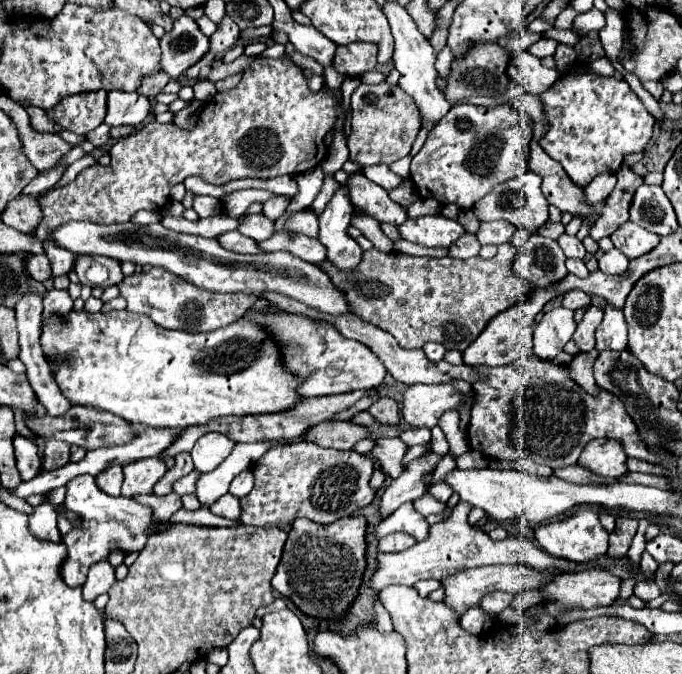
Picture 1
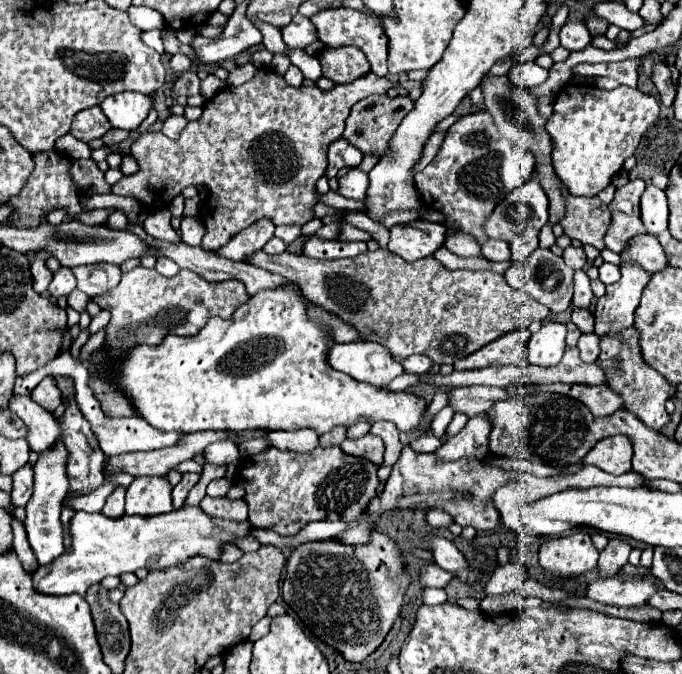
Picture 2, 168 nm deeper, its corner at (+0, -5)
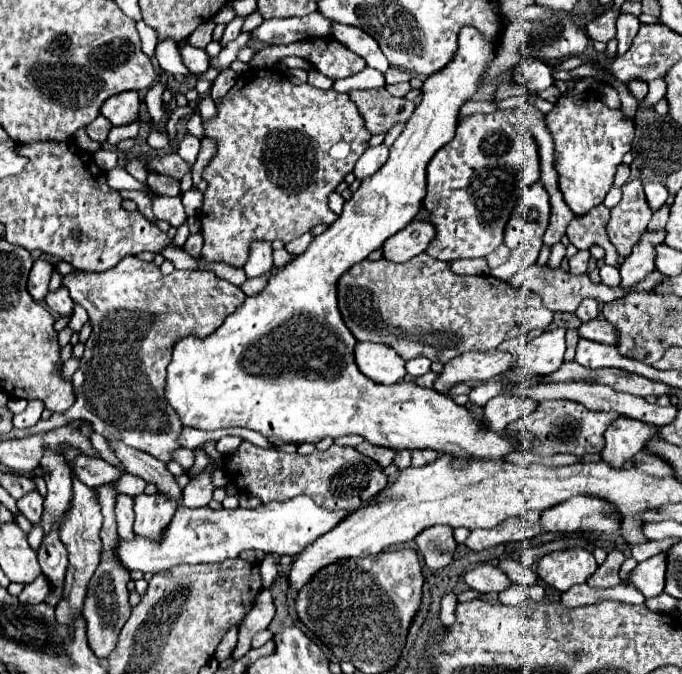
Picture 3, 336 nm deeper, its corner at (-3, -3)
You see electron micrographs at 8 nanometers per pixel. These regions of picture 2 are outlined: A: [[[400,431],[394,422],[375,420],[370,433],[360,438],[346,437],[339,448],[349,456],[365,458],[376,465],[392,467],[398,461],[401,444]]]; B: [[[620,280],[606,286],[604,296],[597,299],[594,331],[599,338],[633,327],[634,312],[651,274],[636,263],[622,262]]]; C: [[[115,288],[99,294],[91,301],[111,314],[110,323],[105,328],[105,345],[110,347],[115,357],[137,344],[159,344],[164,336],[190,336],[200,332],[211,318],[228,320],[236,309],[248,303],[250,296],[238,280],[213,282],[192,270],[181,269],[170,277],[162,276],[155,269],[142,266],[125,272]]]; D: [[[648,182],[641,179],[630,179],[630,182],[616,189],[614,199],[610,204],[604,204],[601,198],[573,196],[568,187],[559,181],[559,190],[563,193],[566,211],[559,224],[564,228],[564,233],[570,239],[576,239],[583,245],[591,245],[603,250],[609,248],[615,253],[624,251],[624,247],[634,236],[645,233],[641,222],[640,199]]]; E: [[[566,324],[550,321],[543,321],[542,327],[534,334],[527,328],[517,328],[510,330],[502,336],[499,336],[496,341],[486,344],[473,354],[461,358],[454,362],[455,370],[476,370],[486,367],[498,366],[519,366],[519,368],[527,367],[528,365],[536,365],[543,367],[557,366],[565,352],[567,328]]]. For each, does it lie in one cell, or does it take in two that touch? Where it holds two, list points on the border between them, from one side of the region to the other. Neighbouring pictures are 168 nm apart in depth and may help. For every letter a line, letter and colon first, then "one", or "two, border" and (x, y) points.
A: two, border (370, 433), (376, 434), (383, 442), (383, 464)
B: one
C: one
D: two, border (607, 205), (610, 212), (610, 221), (602, 239), (605, 246)
E: two, border (532, 334), (529, 337), (524, 353), (524, 357), (529, 364)

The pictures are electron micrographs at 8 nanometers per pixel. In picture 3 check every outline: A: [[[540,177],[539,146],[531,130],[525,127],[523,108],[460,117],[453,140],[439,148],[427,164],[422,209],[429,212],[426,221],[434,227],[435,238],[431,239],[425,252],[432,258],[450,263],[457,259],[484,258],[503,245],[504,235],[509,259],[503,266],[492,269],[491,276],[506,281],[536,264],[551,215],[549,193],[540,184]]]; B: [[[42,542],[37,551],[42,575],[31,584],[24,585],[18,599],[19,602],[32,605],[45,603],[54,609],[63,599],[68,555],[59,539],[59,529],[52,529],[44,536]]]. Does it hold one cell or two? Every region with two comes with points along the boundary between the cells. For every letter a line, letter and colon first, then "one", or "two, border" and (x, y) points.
A: two, border (539, 181), (535, 181), (519, 196), (506, 222), (504, 234)
B: two, border (42, 575), (49, 583), (49, 592), (45, 596), (44, 602)

